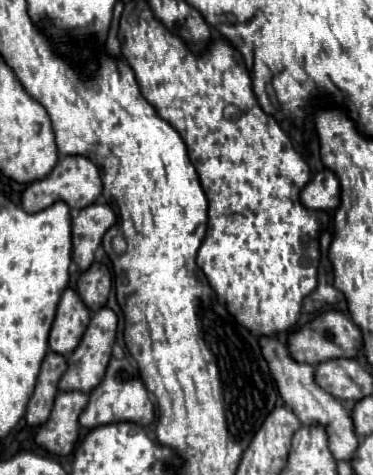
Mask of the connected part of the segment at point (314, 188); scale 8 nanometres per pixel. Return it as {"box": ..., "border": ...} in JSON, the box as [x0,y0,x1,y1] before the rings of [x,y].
{"box":[301,170,341,210],"border":[[[331,170],[319,172],[301,192],[301,202],[311,210],[335,210],[341,204],[341,186]]]}

